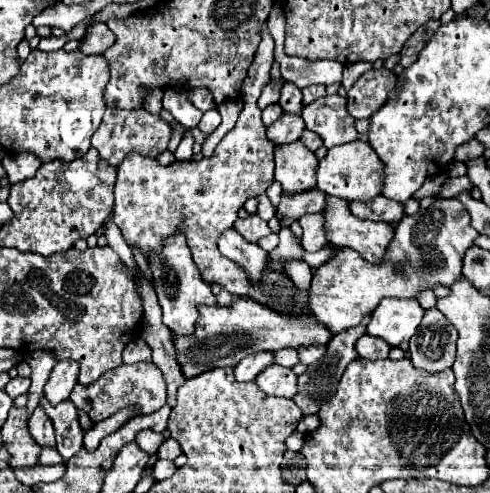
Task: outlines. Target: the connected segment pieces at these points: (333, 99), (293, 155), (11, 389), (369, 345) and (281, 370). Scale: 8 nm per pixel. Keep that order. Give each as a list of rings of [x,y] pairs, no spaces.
[[[327,95],[303,109],[307,129],[317,133],[327,149],[357,139],[355,119],[345,111],[345,101],[341,95]]]
[[[295,141],[293,145],[281,145],[281,149],[275,149],[275,181],[281,183],[283,193],[287,193],[289,197],[317,187],[315,169],[315,153],[305,149],[301,141]]]
[[[15,377],[7,383],[5,391],[9,397],[17,397],[17,395],[25,395],[29,391],[29,385],[31,385],[31,379],[23,379],[23,377]]]
[[[363,335],[357,345],[355,345],[359,357],[363,359],[371,359],[371,361],[377,361],[377,359],[387,359],[391,347],[387,345],[387,341],[379,339],[379,337],[371,337],[371,335]]]
[[[269,365],[267,369],[263,369],[255,383],[259,385],[259,389],[267,395],[275,395],[275,397],[293,397],[293,393],[297,393],[297,375],[281,365]]]

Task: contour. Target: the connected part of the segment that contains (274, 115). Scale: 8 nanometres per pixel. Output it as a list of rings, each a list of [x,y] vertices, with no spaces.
[[[275,103],[275,105],[269,105],[269,107],[263,109],[263,123],[265,123],[265,125],[271,125],[271,123],[277,121],[281,115],[283,115],[281,105],[277,105],[277,103]]]

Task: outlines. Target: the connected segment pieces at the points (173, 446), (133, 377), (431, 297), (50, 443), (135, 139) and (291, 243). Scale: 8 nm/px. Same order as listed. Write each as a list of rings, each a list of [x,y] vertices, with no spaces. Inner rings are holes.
[[[167,439],[167,441],[159,447],[157,455],[159,455],[161,459],[175,459],[177,455],[181,455],[181,445],[179,445],[175,439]]]
[[[133,363],[133,365],[121,365],[105,377],[99,377],[93,385],[75,385],[71,393],[71,401],[79,411],[85,411],[93,423],[99,423],[113,413],[121,411],[127,405],[133,405],[137,411],[135,415],[151,415],[159,411],[165,405],[165,379],[161,371],[153,363]]]
[[[423,289],[421,293],[415,295],[415,299],[419,301],[419,305],[421,305],[423,309],[431,309],[431,307],[435,307],[435,301],[437,301],[437,297],[435,297],[435,293],[433,293],[431,289]]]
[[[41,405],[35,409],[33,417],[29,419],[29,433],[41,447],[55,447],[55,431],[51,419],[45,415]]]
[[[109,107],[103,115],[99,129],[91,137],[91,145],[99,151],[101,159],[105,159],[109,165],[117,167],[131,151],[137,151],[145,157],[157,157],[161,151],[167,149],[169,139],[171,139],[171,127],[159,115],[147,113],[141,109],[127,111],[127,109],[111,109]]]
[[[281,227],[279,239],[281,239],[279,247],[277,247],[275,251],[269,253],[269,255],[271,255],[269,265],[271,265],[273,269],[281,269],[281,263],[277,261],[277,257],[293,257],[293,259],[301,259],[301,253],[303,253],[301,243],[293,237],[293,233],[291,233],[289,227]]]

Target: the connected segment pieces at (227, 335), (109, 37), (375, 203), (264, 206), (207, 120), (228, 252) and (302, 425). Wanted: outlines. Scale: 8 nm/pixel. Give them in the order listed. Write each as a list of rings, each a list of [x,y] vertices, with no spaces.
[[[235,299],[229,307],[219,305],[197,305],[199,319],[195,323],[195,333],[191,337],[175,337],[173,347],[177,353],[177,363],[187,379],[197,377],[205,371],[217,367],[235,367],[245,355],[259,351],[279,351],[283,347],[299,349],[301,345],[327,343],[331,333],[317,323],[313,315],[305,317],[285,317],[273,313],[271,309],[253,303],[251,299]]]
[[[93,23],[85,31],[85,37],[81,39],[79,51],[83,51],[85,55],[101,55],[105,53],[105,49],[113,45],[113,41],[115,41],[115,35],[109,31],[105,23]]]
[[[375,197],[371,201],[349,201],[349,211],[359,219],[397,223],[403,219],[403,205],[389,201],[387,197]]]
[[[261,195],[261,197],[259,197],[259,211],[257,211],[257,215],[259,215],[263,221],[269,221],[269,219],[275,215],[275,209],[273,209],[273,205],[269,203],[267,195]]]
[[[211,109],[211,111],[203,113],[203,119],[199,121],[197,129],[199,129],[203,135],[211,135],[211,133],[217,129],[219,123],[221,123],[221,115],[219,115],[219,111],[217,111],[217,109]]]
[[[233,227],[227,229],[225,233],[221,233],[217,247],[221,251],[221,255],[225,255],[227,259],[233,259],[235,263],[243,265],[247,269],[247,273],[257,281],[261,277],[261,271],[265,267],[265,257],[267,253],[257,245],[257,243],[249,243],[241,237],[241,233],[237,233]]]
[[[317,414],[304,416],[303,419],[299,421],[299,425],[297,425],[297,431],[303,433],[303,435],[307,435],[307,433],[311,433],[313,429],[317,429],[319,425],[320,419]]]

